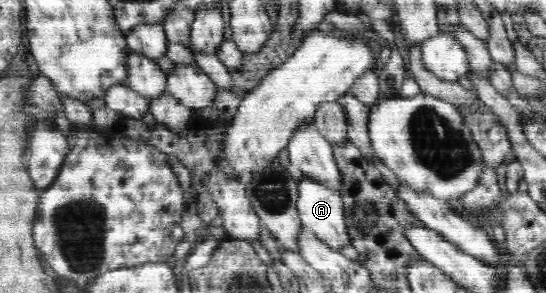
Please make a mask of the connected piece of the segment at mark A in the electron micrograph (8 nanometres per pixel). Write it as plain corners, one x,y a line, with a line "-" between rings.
303,176
296,208
303,227
333,250
350,244
344,203
338,191

